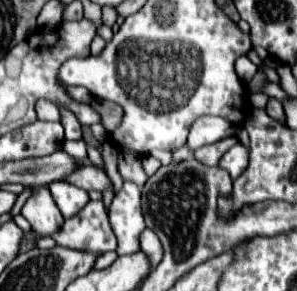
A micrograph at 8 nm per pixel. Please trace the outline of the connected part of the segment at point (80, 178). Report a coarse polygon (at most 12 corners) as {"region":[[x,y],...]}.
{"region":[[75,168],[61,180],[83,190],[111,184],[99,168]]}

